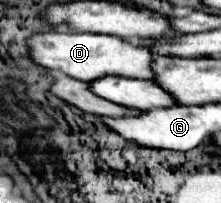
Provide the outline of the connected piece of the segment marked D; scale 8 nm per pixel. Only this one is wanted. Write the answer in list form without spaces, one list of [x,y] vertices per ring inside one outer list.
[[[36,33],[28,41],[30,59],[38,63],[44,69],[50,69],[54,73],[64,73],[78,81],[94,81],[104,75],[120,75],[130,79],[152,80],[150,61],[152,53],[146,47],[124,43],[124,39],[112,37],[112,35],[94,35],[94,33]]]

